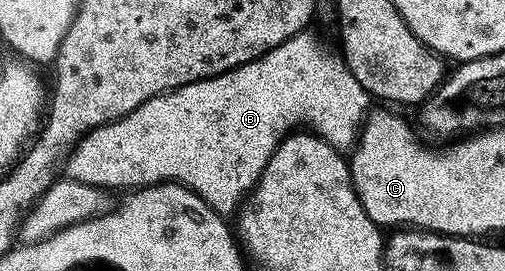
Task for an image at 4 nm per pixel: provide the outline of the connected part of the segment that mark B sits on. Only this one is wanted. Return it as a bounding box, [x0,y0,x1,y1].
[65,30,373,218]

